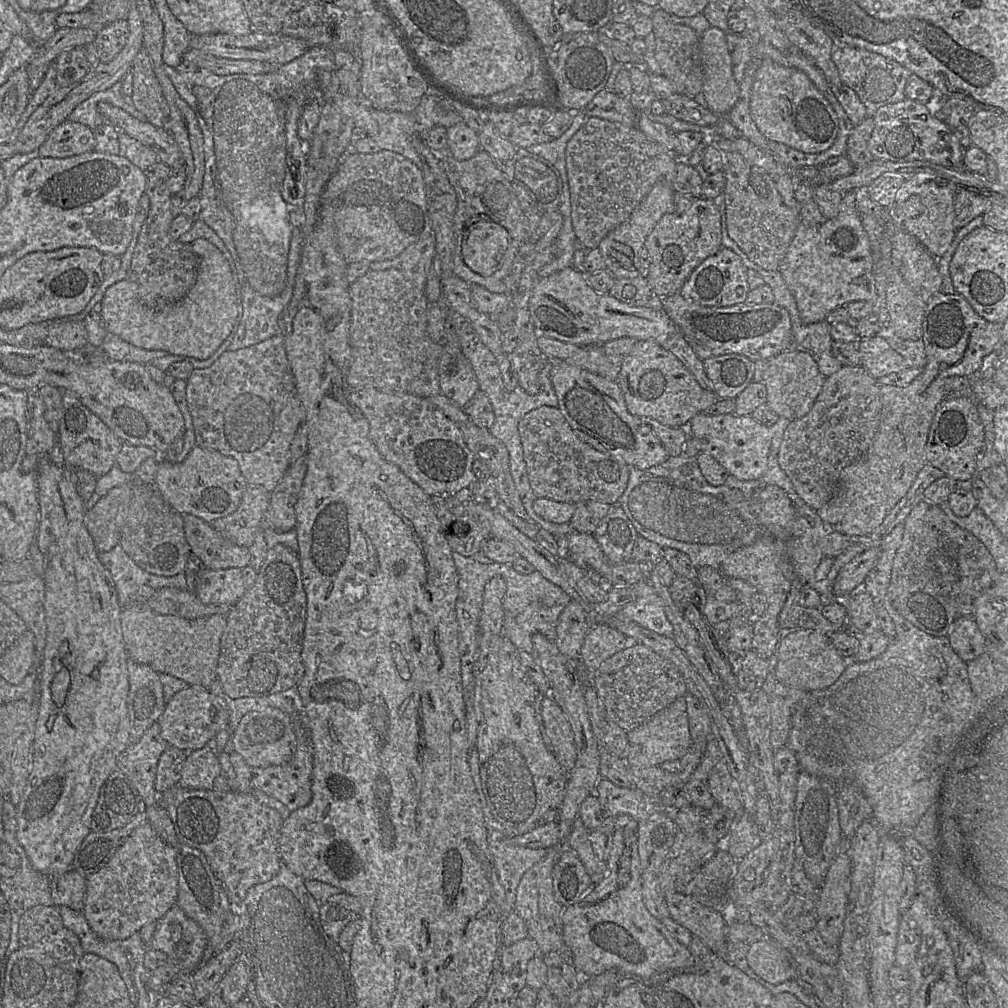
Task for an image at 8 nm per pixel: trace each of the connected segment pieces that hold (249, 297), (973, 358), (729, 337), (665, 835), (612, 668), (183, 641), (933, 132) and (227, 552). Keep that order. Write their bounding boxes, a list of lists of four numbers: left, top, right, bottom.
[[162,46,339,351],[816,291,1001,536],[660,291,791,360],[637,813,676,926],[591,644,686,731],[121,604,226,688],[866,97,964,183],[183,514,249,570]]

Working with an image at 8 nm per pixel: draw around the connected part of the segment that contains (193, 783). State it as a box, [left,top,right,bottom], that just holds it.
[179,744,221,790]

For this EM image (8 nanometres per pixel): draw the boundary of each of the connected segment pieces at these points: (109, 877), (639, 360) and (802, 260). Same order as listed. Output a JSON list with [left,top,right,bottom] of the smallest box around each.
[[83,821,177,940],[615,341,715,426],[777,201,878,323]]

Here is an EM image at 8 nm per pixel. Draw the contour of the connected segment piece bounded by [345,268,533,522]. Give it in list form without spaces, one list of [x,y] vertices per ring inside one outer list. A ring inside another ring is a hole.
[[[396,268],[367,271],[349,284],[349,295],[351,298],[349,329],[350,359],[348,360],[345,376],[346,391],[348,393],[351,390],[359,390],[363,387],[371,386],[388,394],[411,394],[427,399],[458,428],[473,458],[486,465],[494,479],[497,500],[503,502],[518,517],[527,522],[533,522],[523,508],[511,476],[510,458],[506,446],[494,437],[488,428],[474,425],[463,413],[462,407],[458,407],[440,391],[437,363],[442,352],[442,345],[431,341],[427,334],[427,299],[423,297],[422,292],[423,290],[415,289]]]

